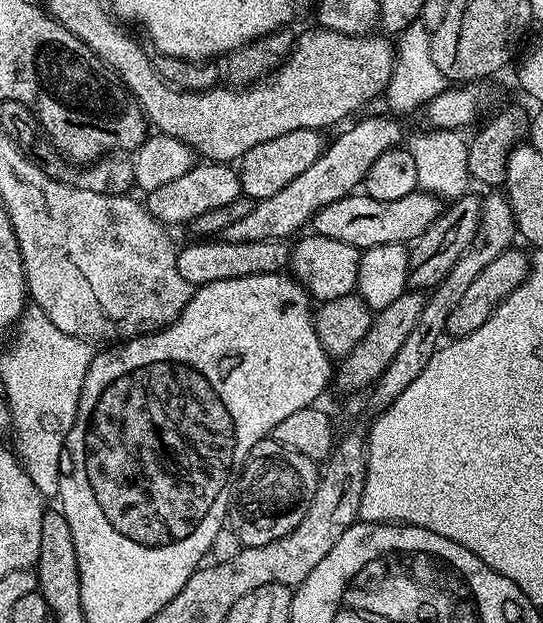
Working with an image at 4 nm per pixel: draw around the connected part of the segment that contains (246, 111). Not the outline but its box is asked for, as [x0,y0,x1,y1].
[135,27,396,163]

